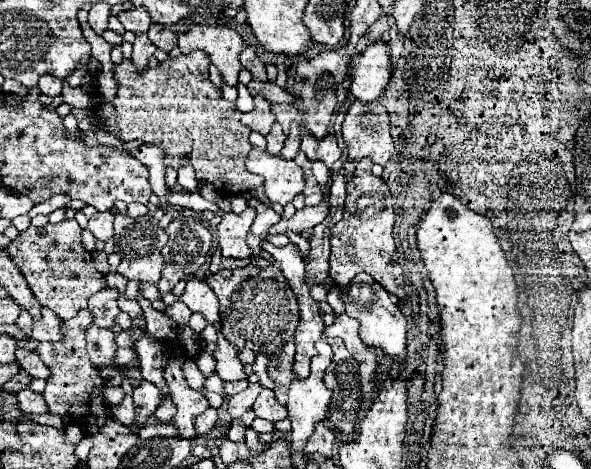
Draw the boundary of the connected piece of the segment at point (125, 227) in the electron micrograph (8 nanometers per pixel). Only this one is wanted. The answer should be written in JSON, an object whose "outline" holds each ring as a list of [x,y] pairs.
{"outline":[[[116,213],[114,219],[114,253],[120,255],[122,263],[118,265],[118,273],[122,273],[128,279],[134,281],[148,281],[148,283],[158,283],[162,269],[164,269],[164,259],[160,255],[162,247],[166,245],[166,231],[158,225],[158,221],[150,215],[146,217],[128,217],[124,213]]]}

